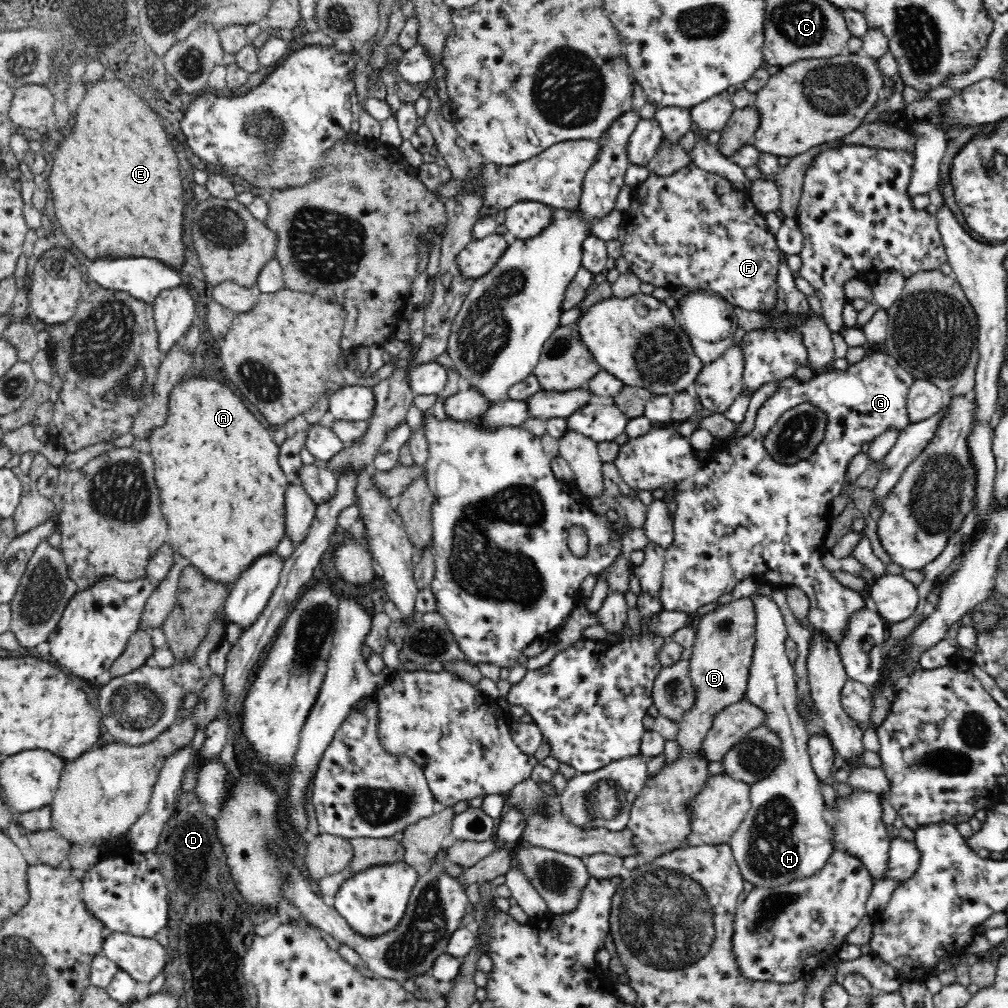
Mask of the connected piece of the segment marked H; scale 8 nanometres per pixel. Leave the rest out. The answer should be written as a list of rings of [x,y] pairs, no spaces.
[[[760,588],[749,596],[753,602],[755,623],[755,645],[751,658],[751,666],[747,678],[746,698],[754,703],[754,706],[766,711],[764,726],[770,731],[778,733],[782,739],[782,760],[766,778],[754,782],[750,786],[751,808],[746,813],[738,830],[732,834],[729,840],[733,857],[740,868],[744,881],[748,881],[754,887],[774,888],[791,884],[793,881],[810,879],[821,872],[828,863],[828,858],[835,851],[834,829],[830,827],[826,817],[826,801],[823,794],[818,791],[819,778],[811,765],[807,742],[810,736],[806,733],[804,718],[799,715],[797,709],[798,697],[796,690],[797,676],[795,668],[790,663],[786,654],[785,642],[788,638],[784,618],[778,609],[776,602],[769,595],[767,589]]]

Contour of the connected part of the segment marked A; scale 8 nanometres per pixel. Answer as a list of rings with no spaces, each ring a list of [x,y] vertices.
[[[188,372],[178,384],[174,386],[170,394],[168,404],[168,418],[166,424],[158,426],[147,436],[150,444],[151,456],[154,456],[156,464],[156,484],[160,488],[160,500],[162,500],[162,514],[168,518],[168,540],[173,544],[177,552],[190,559],[190,562],[202,575],[212,579],[212,581],[232,584],[260,555],[276,551],[280,540],[285,533],[285,492],[289,485],[289,480],[278,463],[279,448],[274,444],[273,436],[270,432],[254,418],[252,412],[242,404],[242,400],[228,390],[224,384],[212,380],[212,378],[198,378],[192,372]]]

